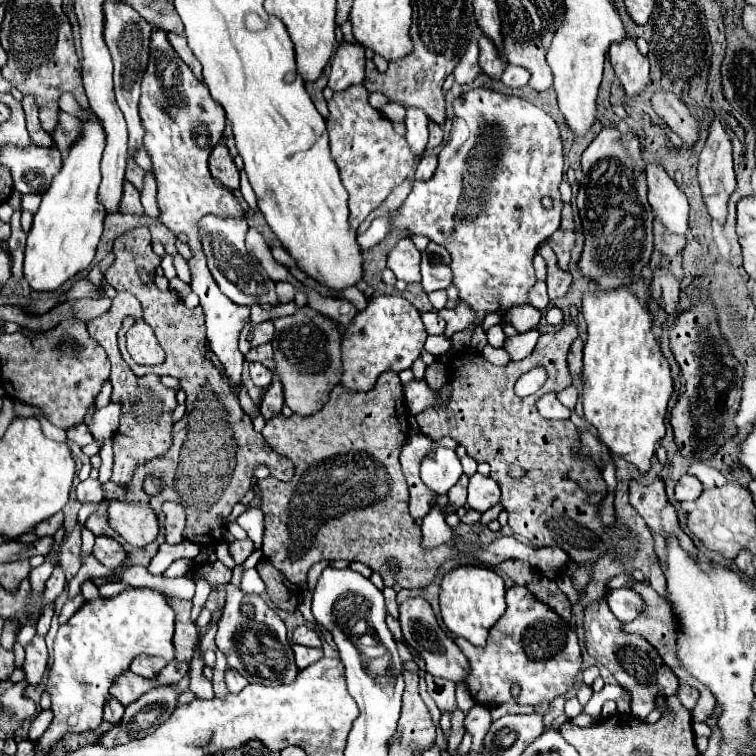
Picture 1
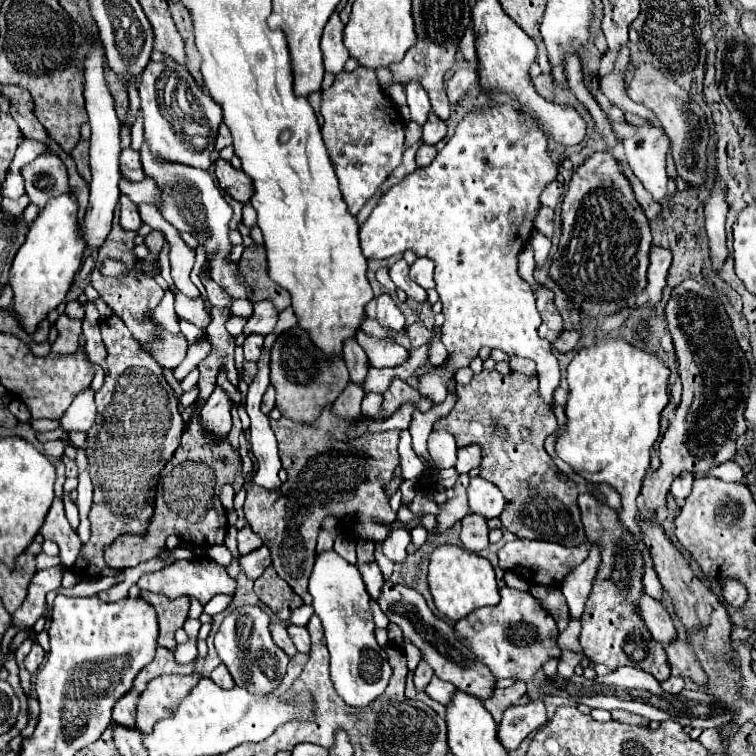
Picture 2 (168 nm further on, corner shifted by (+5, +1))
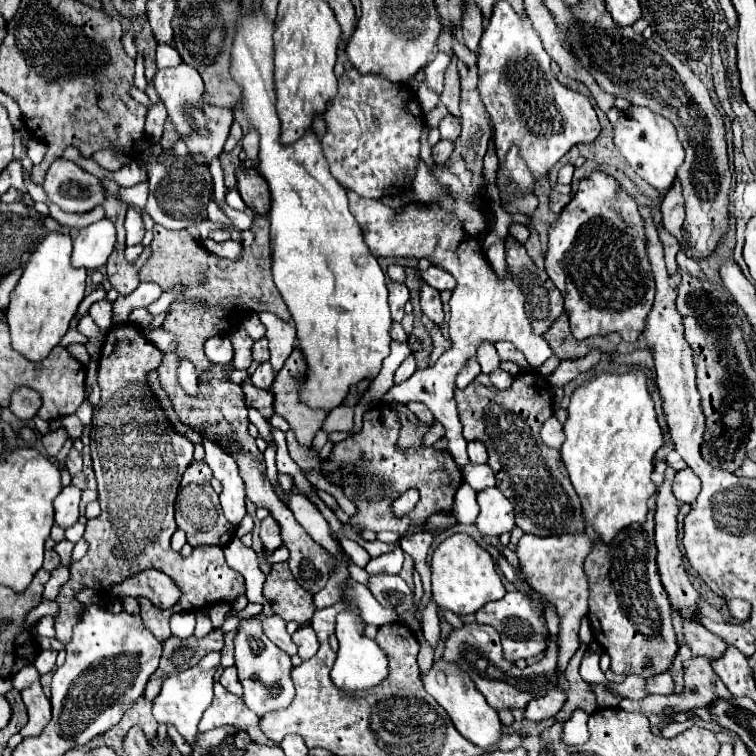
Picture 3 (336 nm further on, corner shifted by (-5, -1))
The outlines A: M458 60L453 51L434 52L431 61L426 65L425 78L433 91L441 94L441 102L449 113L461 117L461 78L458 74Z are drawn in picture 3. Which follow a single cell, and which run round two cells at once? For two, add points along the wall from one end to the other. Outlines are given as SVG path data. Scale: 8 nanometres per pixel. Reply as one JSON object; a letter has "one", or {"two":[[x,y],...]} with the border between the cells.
{"A":{"two":[[454,58],[447,64],[445,69],[441,94]]}}

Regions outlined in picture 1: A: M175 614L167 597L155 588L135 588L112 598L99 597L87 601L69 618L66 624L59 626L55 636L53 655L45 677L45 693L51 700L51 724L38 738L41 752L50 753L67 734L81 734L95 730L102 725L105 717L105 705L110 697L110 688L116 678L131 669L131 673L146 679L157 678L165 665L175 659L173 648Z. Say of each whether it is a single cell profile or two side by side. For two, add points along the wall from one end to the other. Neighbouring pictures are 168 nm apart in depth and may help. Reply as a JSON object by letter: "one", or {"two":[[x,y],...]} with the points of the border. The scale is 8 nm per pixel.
{"A":{"two":[[167,662],[157,655],[142,654],[138,655],[130,663],[130,668]]}}

